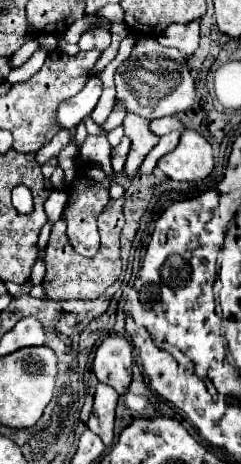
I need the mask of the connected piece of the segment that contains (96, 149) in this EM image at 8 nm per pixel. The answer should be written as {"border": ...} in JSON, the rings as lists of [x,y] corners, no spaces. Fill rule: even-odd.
{"border":[[[88,135],[86,141],[80,147],[80,158],[87,162],[88,159],[95,159],[104,167],[106,175],[112,175],[112,167],[110,167],[111,145],[107,137],[92,137]]]}

